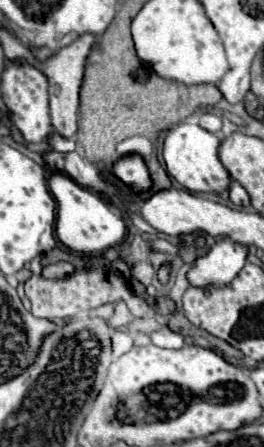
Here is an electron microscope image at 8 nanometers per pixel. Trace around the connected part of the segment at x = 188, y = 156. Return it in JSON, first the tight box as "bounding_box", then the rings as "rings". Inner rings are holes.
{"bounding_box":[164,123,230,193],"rings":[[[178,123],[172,127],[164,141],[164,161],[168,167],[168,175],[174,177],[184,189],[192,193],[222,193],[230,187],[230,173],[218,159],[220,139],[202,129],[196,123]]]}

